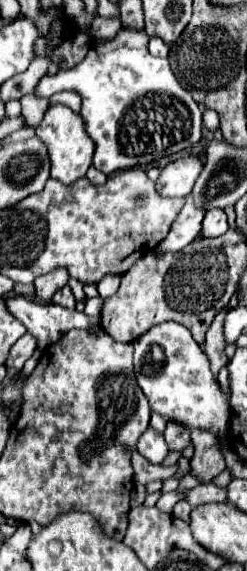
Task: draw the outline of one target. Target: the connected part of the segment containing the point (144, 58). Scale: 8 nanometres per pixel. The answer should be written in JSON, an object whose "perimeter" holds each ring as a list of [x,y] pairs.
{"perimeter":[[[121,27],[121,31],[113,39],[105,41],[91,41],[87,57],[75,65],[69,71],[59,71],[57,75],[49,77],[45,75],[35,95],[49,98],[58,91],[75,91],[81,95],[81,117],[85,119],[87,133],[95,143],[95,155],[93,155],[93,167],[103,171],[105,175],[111,175],[119,169],[149,165],[165,155],[175,155],[187,147],[193,147],[201,139],[203,123],[201,123],[201,109],[195,103],[195,99],[181,87],[181,83],[175,79],[169,61],[161,57],[153,57],[147,49],[149,37],[143,31]]]}

